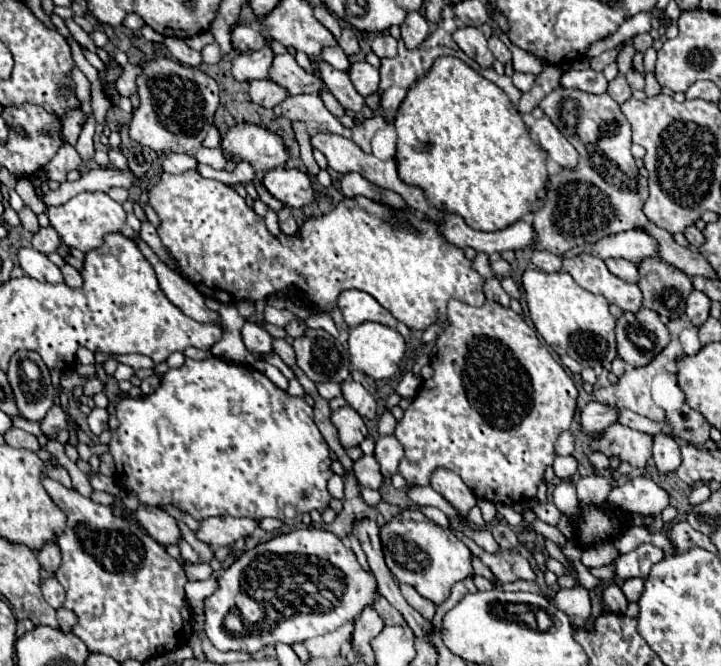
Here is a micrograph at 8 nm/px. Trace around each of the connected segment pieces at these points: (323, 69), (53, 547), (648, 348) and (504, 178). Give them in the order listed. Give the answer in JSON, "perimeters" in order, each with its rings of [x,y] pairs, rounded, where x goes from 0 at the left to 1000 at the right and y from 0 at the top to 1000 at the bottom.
{"perimeters":[[[[441,92],[438,95],[438,104],[444,107],[444,116],[447,122],[452,125],[452,131],[458,134],[458,140],[472,152],[474,161],[491,167],[491,170],[505,170],[508,176],[516,176],[516,164],[510,164],[505,158],[505,149],[494,140],[483,110],[477,107],[469,107],[463,104],[458,95],[452,92]]],[[[67,812],[67,818],[61,818],[61,824],[53,824],[53,842],[58,848],[58,854],[75,860],[83,851],[83,821],[78,818],[78,812]]],[[[888,461],[882,470],[868,467],[854,482],[854,509],[857,536],[877,551],[890,551],[926,518],[929,500],[910,467]]],[[[607,86],[602,92],[599,104],[574,131],[566,134],[563,149],[558,152],[558,158],[552,161],[552,170],[549,170],[549,200],[552,200],[549,245],[552,245],[555,269],[563,278],[583,281],[588,287],[588,293],[594,296],[594,305],[602,308],[605,314],[621,314],[627,320],[641,323],[644,332],[649,332],[649,338],[655,338],[655,344],[691,347],[691,344],[699,344],[702,338],[724,329],[730,320],[735,320],[738,308],[743,305],[743,290],[755,281],[755,272],[757,272],[757,230],[749,221],[743,221],[741,212],[735,209],[735,200],[732,200],[721,170],[713,164],[713,158],[707,155],[707,149],[702,146],[702,140],[693,131],[688,131],[682,122],[663,113],[655,101],[649,101],[646,95],[641,95],[632,86]]]]}

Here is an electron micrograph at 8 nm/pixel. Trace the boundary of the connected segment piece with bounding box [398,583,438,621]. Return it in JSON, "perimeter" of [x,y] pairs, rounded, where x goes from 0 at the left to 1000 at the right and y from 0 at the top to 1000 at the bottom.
{"perimeter":[[[552,875],[552,881],[555,881],[555,887],[558,887],[558,893],[560,893],[560,899],[580,917],[580,920],[585,920],[594,932],[602,926],[602,920],[605,920],[605,914],[607,914],[607,908],[602,905],[602,902],[596,902],[596,899],[591,899],[591,896],[585,896],[571,878],[563,878],[563,875]]]}

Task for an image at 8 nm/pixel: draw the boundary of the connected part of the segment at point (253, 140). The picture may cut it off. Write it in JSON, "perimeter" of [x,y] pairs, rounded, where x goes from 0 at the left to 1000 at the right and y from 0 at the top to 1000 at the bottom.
{"perimeter":[[[344,185],[322,188],[311,203],[305,224],[327,242],[347,242],[355,257],[374,257],[394,248],[399,239],[394,212],[380,197]]]}

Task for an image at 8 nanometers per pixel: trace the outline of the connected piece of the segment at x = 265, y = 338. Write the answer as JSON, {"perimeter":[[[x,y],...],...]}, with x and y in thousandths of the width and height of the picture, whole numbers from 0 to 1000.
{"perimeter":[[[338,485],[336,509],[338,509],[341,524],[350,530],[374,530],[377,527],[377,506],[352,485]]]}

